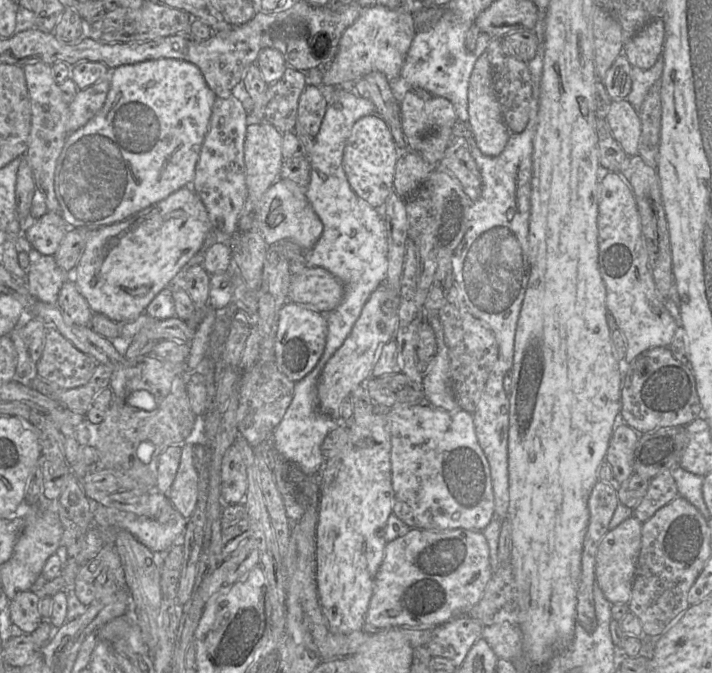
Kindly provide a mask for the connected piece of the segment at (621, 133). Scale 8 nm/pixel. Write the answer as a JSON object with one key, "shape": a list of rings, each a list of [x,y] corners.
{"shape":[[[614,100],[606,120],[612,135],[628,156],[637,155],[641,137],[641,119],[638,111],[626,100]]]}

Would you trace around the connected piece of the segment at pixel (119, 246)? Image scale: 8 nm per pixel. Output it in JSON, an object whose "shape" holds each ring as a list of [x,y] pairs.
{"shape":[[[181,188],[121,222],[93,230],[72,273],[91,311],[117,323],[136,319],[201,249],[212,230],[207,210],[191,189]]]}

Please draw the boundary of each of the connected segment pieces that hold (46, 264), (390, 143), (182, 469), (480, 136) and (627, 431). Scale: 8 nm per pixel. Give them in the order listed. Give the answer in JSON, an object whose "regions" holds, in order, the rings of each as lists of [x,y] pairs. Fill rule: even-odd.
{"regions":[[[[25,231],[24,240],[15,244],[18,252],[25,252],[29,257],[26,271],[26,287],[32,299],[56,305],[60,289],[68,280],[68,274],[56,263],[54,256],[43,255],[35,250],[28,241]]],[[[367,115],[353,125],[344,148],[344,171],[353,191],[375,209],[382,210],[386,200],[394,191],[394,176],[399,156],[400,150],[381,116]]],[[[181,444],[181,459],[174,482],[168,492],[174,508],[189,519],[198,502],[198,472],[194,464],[193,444]]],[[[486,51],[476,61],[468,87],[468,125],[473,133],[476,144],[482,154],[495,157],[505,149],[511,132],[504,117],[493,87],[493,74]]],[[[622,420],[613,430],[605,462],[612,468],[616,486],[627,480],[634,473],[632,462],[639,436],[638,432]]]]}

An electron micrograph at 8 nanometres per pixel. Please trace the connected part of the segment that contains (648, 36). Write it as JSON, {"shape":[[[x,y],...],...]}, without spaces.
{"shape":[[[653,20],[633,38],[625,42],[623,54],[632,67],[650,69],[662,54],[664,39],[664,20]]]}

